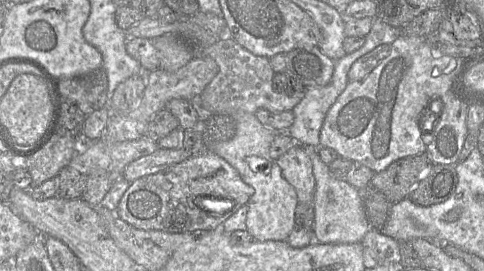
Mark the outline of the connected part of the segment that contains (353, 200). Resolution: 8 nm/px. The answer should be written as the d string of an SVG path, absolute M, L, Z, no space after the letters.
M308 149L316 186L313 198L314 225L313 237L315 242L322 244L352 244L363 240L371 229L368 221L362 192L350 185L345 179L333 177L328 165L319 157L317 149Z

